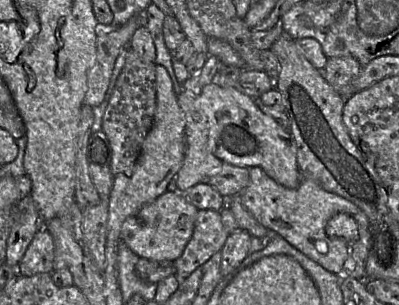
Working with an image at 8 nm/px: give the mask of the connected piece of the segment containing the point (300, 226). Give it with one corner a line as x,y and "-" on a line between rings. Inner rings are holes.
250,167
249,173
249,184
238,196
260,224
337,276
366,280
365,265
371,248
371,233
368,217
357,205
324,190
311,179
302,178
297,188
290,189
274,181
260,167
-
338,213
348,214
356,220
359,232
356,241
331,238
326,234
327,222

